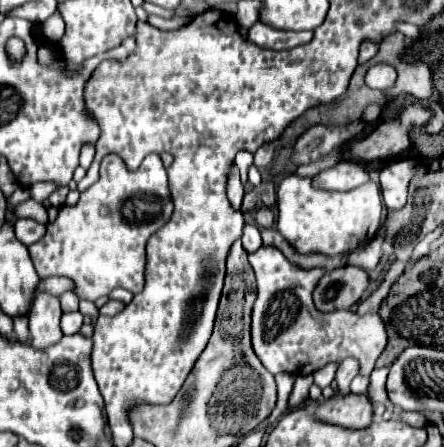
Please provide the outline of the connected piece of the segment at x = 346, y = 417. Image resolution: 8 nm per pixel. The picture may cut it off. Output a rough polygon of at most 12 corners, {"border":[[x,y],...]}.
{"border":[[338,393],[316,407],[316,417],[350,429],[372,423],[366,393]]}

